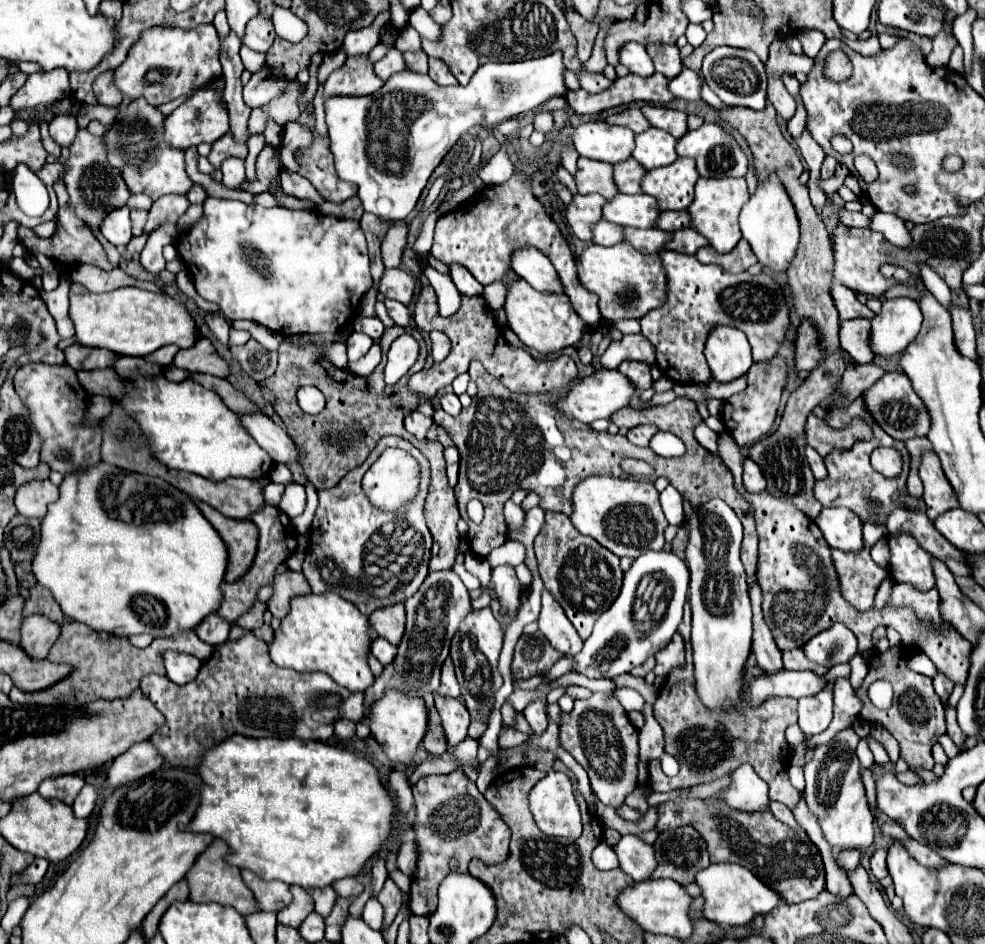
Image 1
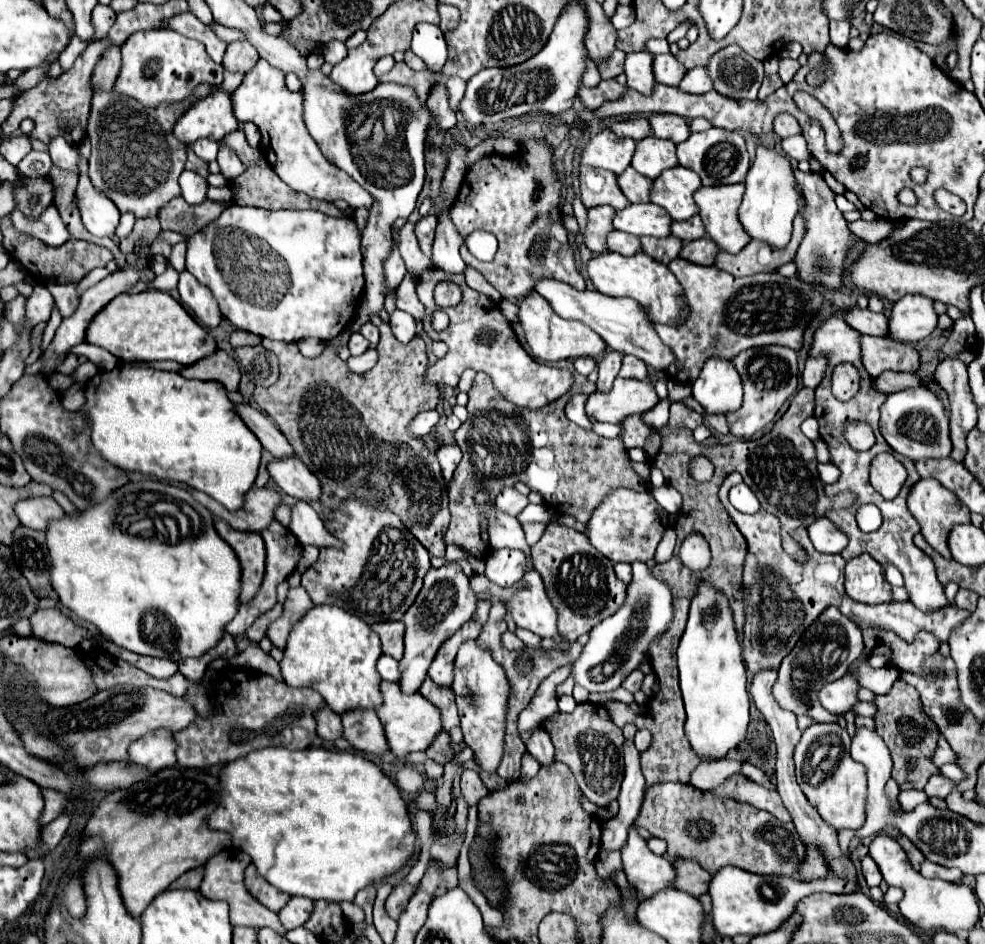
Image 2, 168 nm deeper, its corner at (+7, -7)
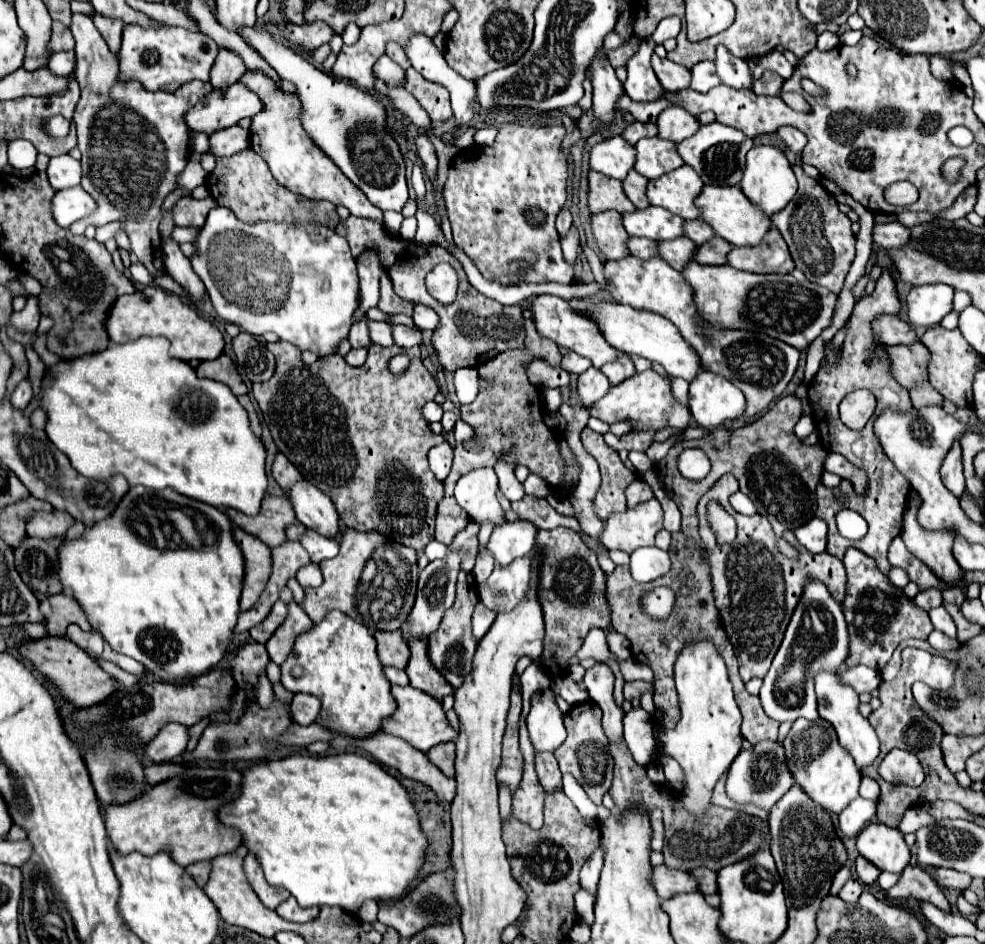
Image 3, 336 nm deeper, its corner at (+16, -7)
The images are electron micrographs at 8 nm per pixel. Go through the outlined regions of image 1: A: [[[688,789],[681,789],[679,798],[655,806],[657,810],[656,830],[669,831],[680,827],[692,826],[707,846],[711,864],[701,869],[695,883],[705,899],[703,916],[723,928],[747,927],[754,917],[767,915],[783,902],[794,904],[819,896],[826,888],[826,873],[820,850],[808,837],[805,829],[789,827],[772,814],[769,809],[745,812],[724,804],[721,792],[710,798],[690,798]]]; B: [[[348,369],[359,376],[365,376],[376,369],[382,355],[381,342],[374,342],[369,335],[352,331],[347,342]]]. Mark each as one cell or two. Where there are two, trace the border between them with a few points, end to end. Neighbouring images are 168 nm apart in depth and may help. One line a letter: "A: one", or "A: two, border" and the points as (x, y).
A: two, border (711, 863), (728, 861), (741, 864), (751, 870), (769, 887), (773, 888), (784, 901)
B: two, border (374, 342), (361, 357), (349, 363)

